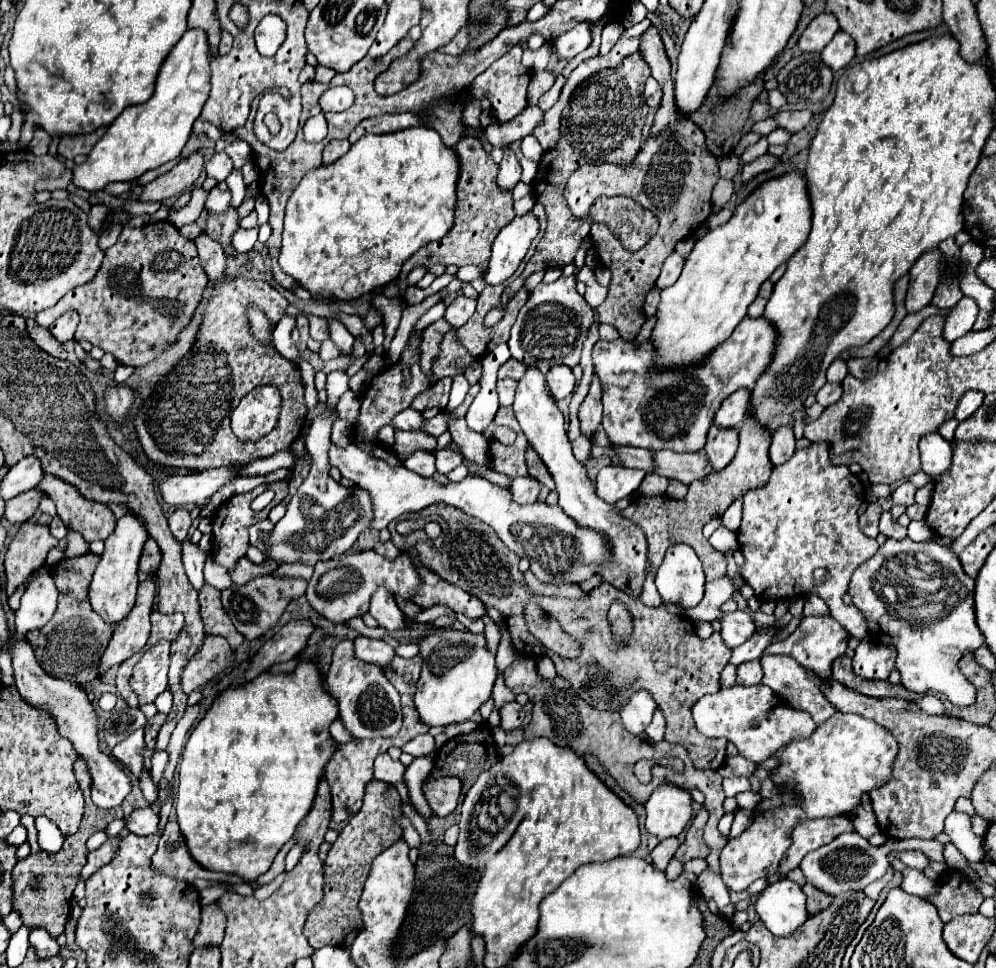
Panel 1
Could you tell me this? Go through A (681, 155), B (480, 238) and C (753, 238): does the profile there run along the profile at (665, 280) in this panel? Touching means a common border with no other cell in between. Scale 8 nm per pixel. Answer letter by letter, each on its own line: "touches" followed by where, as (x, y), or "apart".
A: touches (661, 268)
B: apart
C: touches (677, 279)

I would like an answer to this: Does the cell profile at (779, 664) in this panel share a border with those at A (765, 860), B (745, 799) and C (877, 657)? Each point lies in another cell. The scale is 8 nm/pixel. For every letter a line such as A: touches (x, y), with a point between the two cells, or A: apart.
A: touches (827, 719)
B: apart
C: apart

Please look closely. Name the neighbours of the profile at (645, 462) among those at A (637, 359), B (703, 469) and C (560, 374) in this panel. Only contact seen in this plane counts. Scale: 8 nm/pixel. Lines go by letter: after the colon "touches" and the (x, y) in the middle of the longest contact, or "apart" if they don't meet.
A: touches (631, 446)
B: touches (653, 461)
C: apart

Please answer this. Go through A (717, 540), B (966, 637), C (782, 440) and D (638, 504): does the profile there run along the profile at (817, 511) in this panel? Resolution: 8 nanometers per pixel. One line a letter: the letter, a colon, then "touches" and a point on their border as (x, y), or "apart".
A: touches (737, 539)
B: touches (858, 566)
C: touches (786, 460)
D: touches (761, 485)

